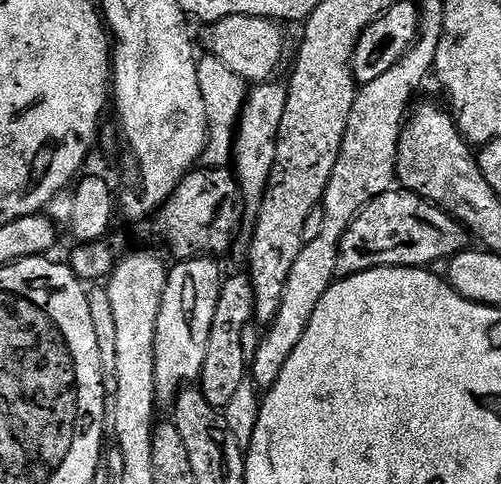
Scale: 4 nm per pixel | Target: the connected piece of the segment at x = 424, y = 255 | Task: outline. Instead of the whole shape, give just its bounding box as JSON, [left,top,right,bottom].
[337,190,471,278]

